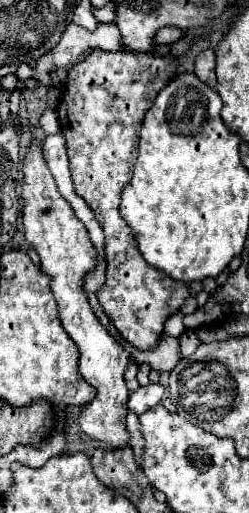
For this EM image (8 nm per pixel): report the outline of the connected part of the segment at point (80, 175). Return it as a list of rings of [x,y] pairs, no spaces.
[[[93,49],[83,61],[75,63],[65,79],[65,91],[59,97],[57,115],[61,119],[61,133],[67,139],[67,155],[69,155],[69,169],[73,175],[75,191],[81,195],[87,205],[93,209],[97,221],[105,231],[105,249],[107,249],[107,281],[99,289],[97,297],[103,305],[105,313],[111,317],[113,325],[121,331],[121,335],[141,351],[155,349],[159,337],[163,335],[163,325],[167,317],[179,311],[183,301],[189,297],[189,287],[181,281],[171,279],[163,271],[151,267],[137,249],[137,241],[133,239],[133,231],[129,225],[123,223],[119,215],[119,199],[123,187],[129,183],[133,175],[133,165],[137,159],[139,147],[139,129],[143,117],[151,103],[155,101],[157,93],[171,81],[175,75],[177,63],[173,55],[155,55],[155,53],[131,53],[131,51],[103,51]]]

